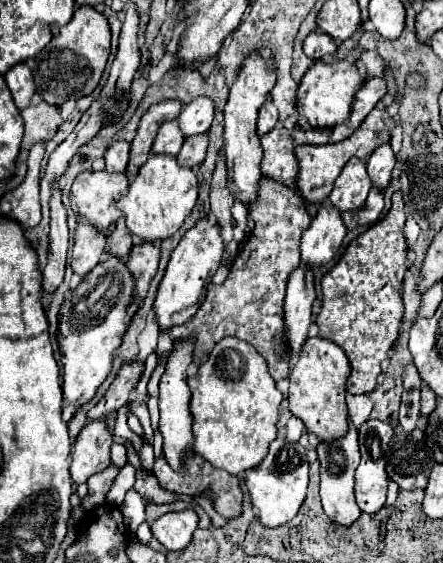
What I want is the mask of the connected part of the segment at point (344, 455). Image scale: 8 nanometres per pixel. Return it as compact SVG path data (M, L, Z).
M350 425L348 433L342 439L336 439L332 443L320 443L318 459L320 459L320 499L324 513L330 517L332 523L350 527L360 517L360 509L354 499L354 471L360 463L358 431L354 429L354 425Z

